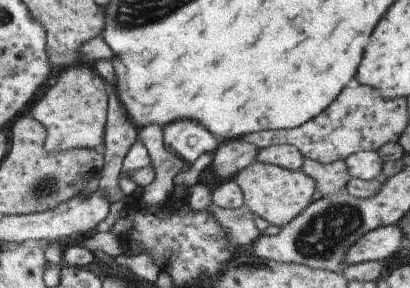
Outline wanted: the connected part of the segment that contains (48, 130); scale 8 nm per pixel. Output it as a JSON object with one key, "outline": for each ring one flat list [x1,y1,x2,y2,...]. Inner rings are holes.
{"outline":[[84,62,57,70,54,84,32,102,29,115,35,118,45,130,43,147,47,153,67,151,68,149,96,149,103,152,102,133,106,122,106,92,100,75,92,74]]}

